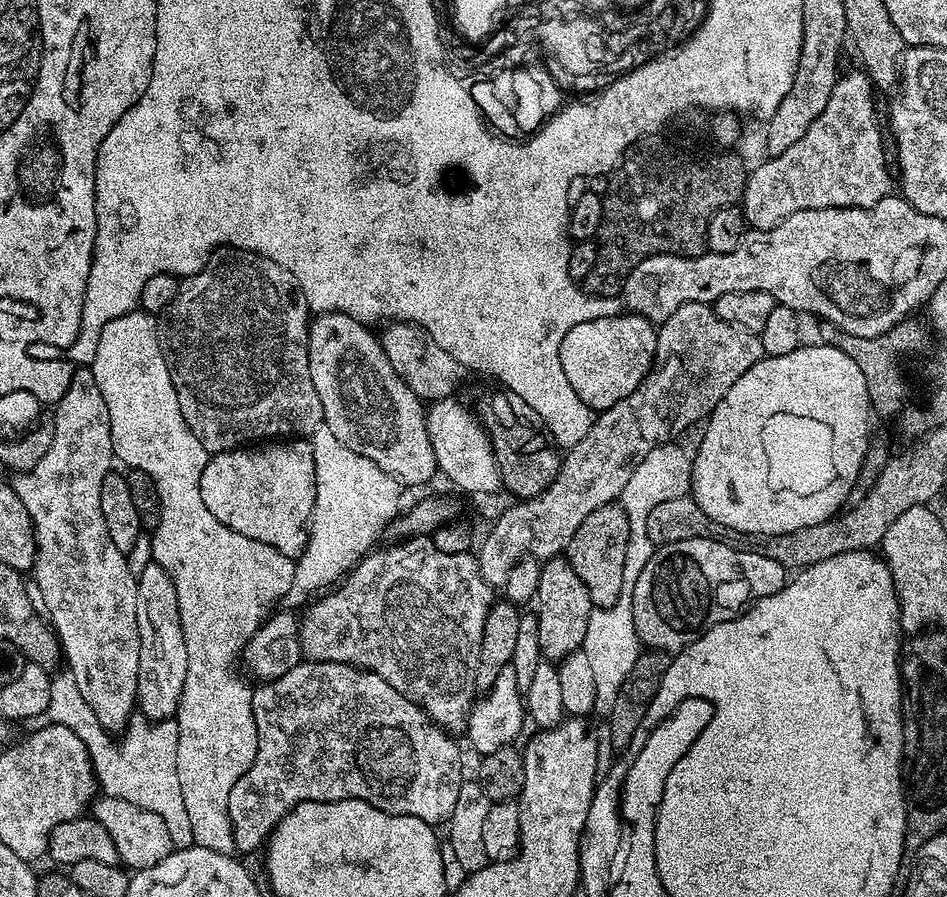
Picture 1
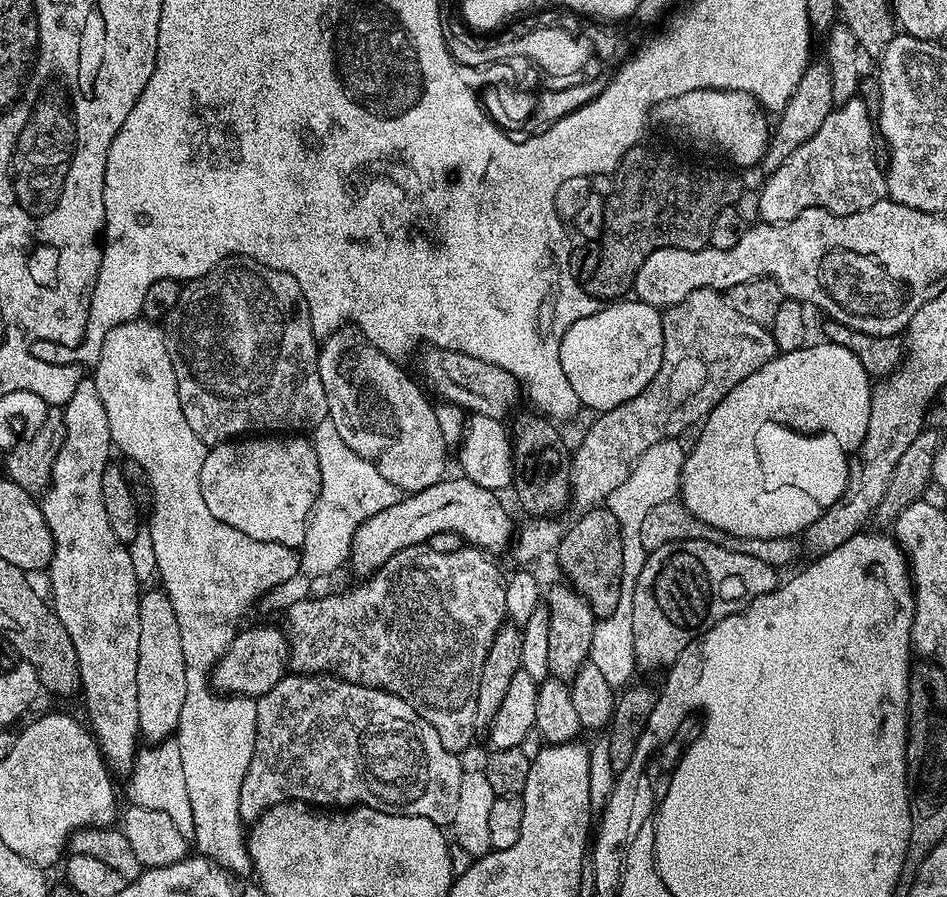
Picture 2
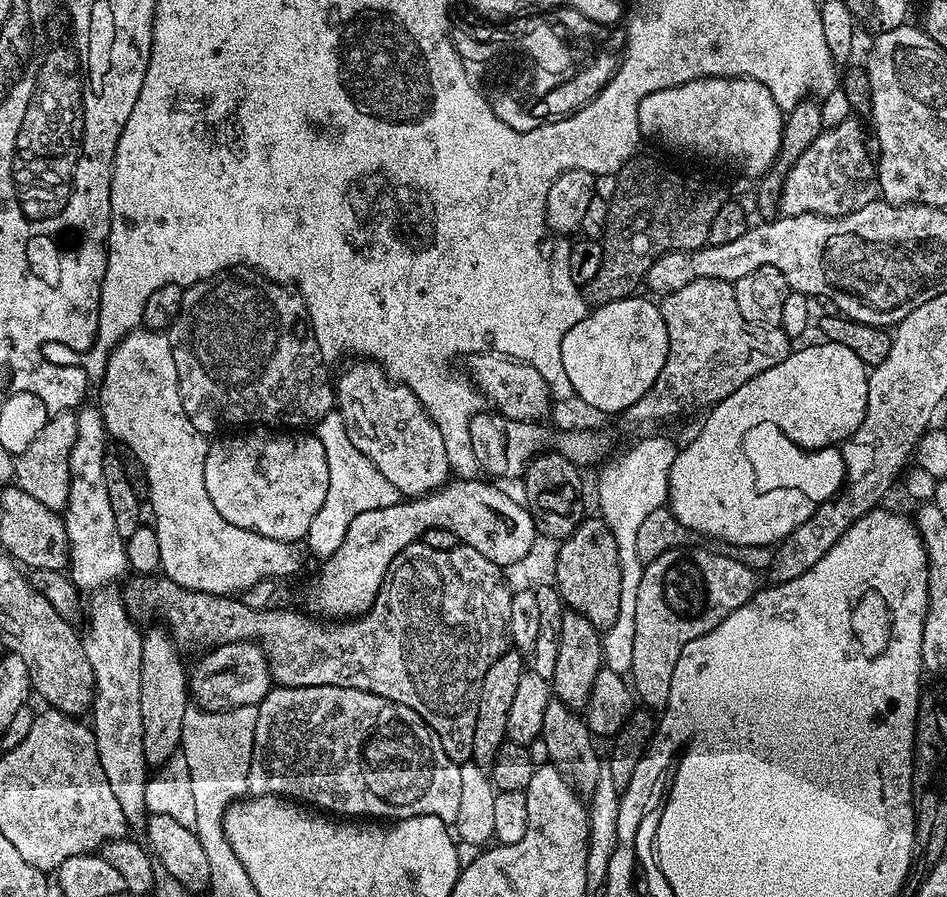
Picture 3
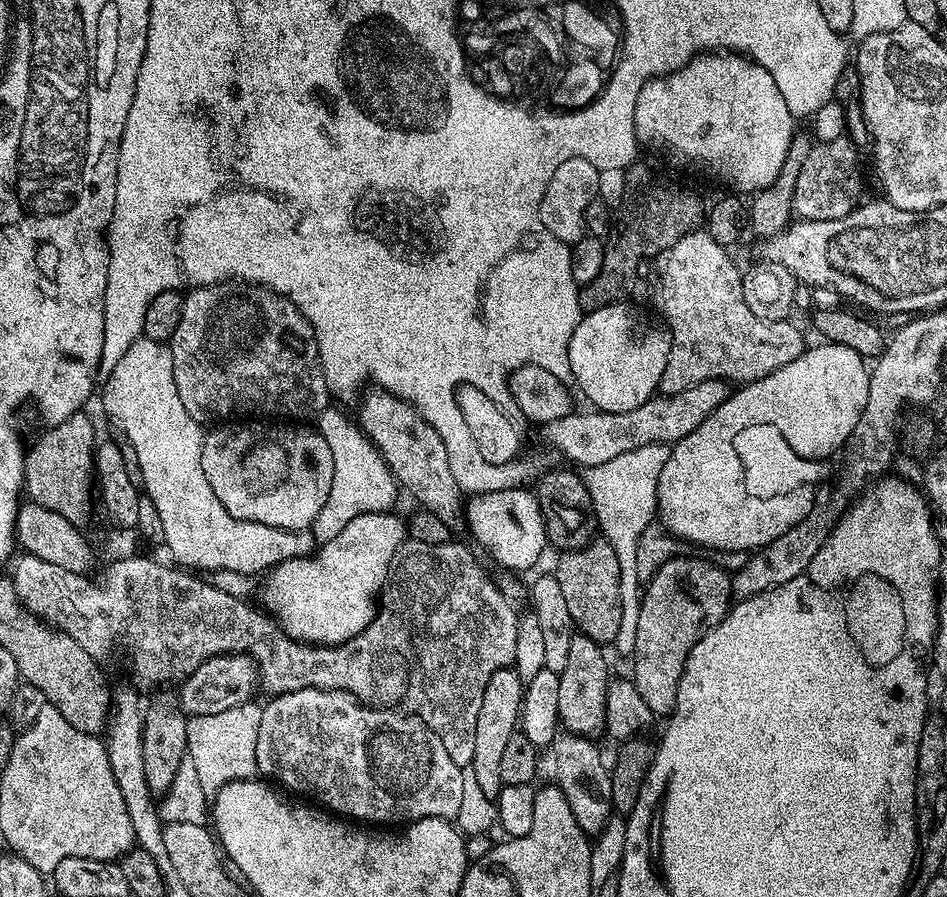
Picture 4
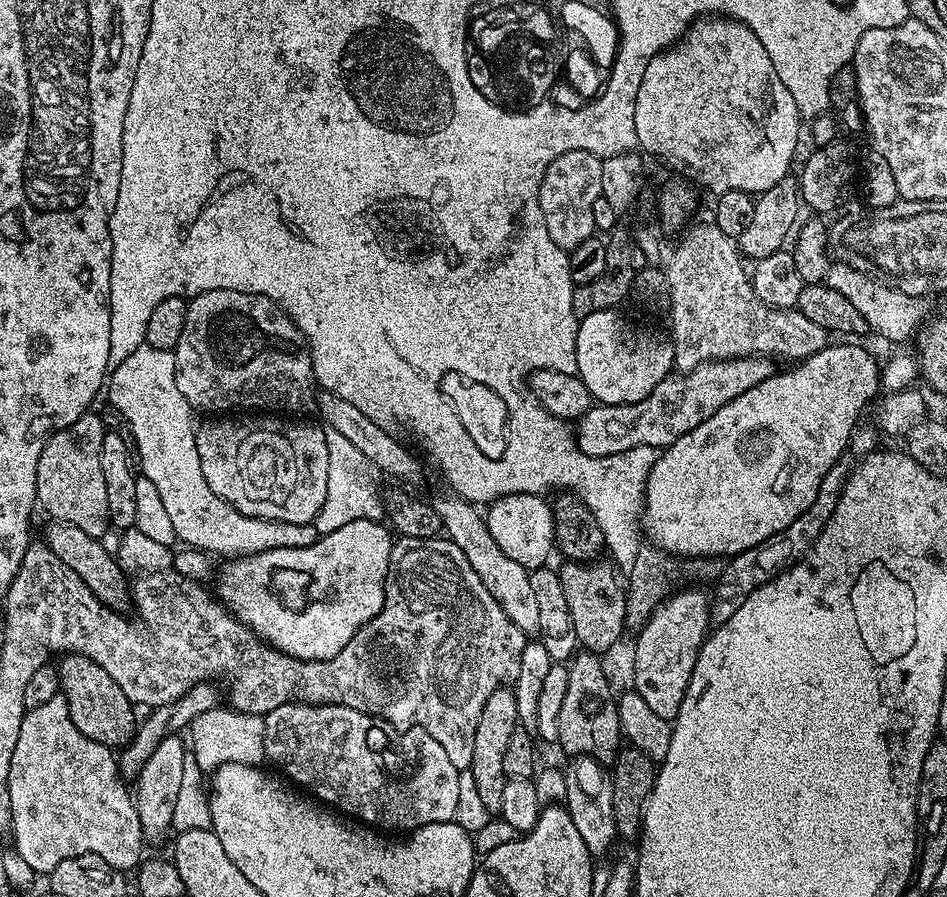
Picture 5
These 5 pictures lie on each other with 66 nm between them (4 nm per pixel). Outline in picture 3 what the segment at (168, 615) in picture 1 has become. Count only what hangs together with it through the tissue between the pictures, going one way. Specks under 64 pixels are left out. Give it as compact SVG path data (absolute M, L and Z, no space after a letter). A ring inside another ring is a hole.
M152 628L143 633L140 682L144 756L149 767L159 768L179 751L182 719L190 706L187 671L176 654L178 645L167 631Z

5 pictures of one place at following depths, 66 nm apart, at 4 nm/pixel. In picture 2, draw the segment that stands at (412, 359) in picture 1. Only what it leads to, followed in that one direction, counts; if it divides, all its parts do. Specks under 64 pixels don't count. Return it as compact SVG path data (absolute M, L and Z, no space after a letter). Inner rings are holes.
M425 346L421 347L418 353L420 372L425 380L423 383L433 393L436 391L441 396L439 397L441 401L460 405L462 409L475 415L492 416L496 420L503 421L504 415L519 400L522 400L520 382L510 373L504 375L504 372L477 363L475 359L468 359L466 355L457 355L452 352L430 352Z

